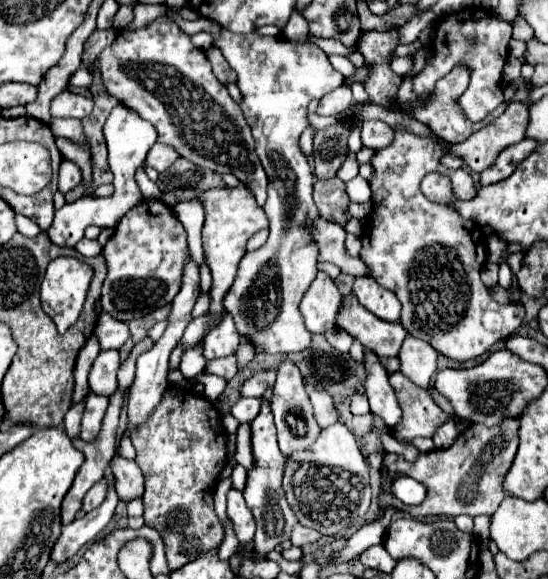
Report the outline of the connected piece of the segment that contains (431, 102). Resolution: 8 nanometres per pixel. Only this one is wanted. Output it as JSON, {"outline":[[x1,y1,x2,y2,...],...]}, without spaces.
{"outline":[[454,67,448,75,444,75,444,77,434,85,434,91,432,91,426,99,420,99,420,97,414,93,414,83,412,83,412,81,414,81,414,75,406,75,406,77,404,77,396,101,398,101,400,105,410,103,412,107,416,107,416,109,410,111,410,113,414,115,414,119,430,125,430,129,432,129,436,135,440,135,442,139,446,139,446,141,450,141,450,143,460,143,460,139,468,139,472,133,476,133,478,129,485,127,486,123,498,119,498,117,504,113,506,105,508,105,508,103,502,103,502,105,500,105,494,113,490,113,484,121,472,123,472,121,462,113,462,107,458,105,458,97,463,94,470,81,470,71,468,71,468,69]]}

